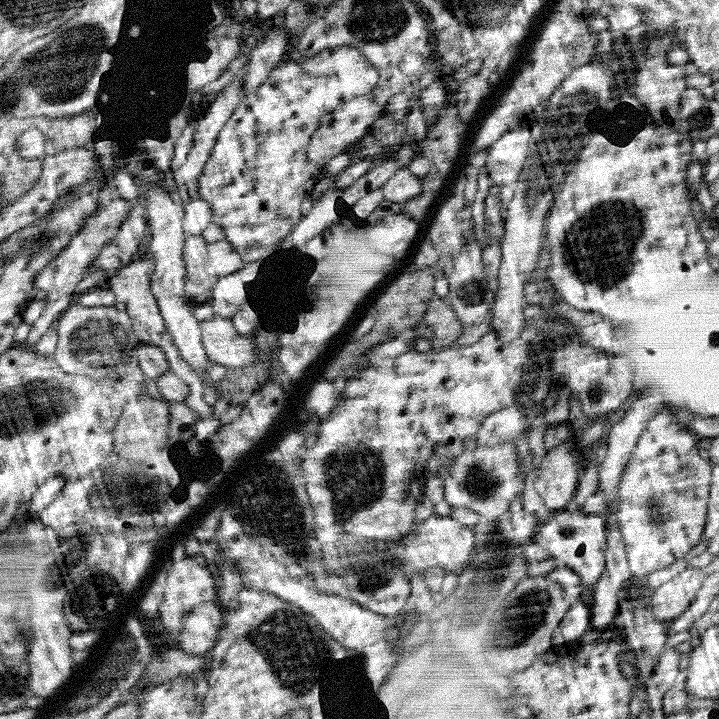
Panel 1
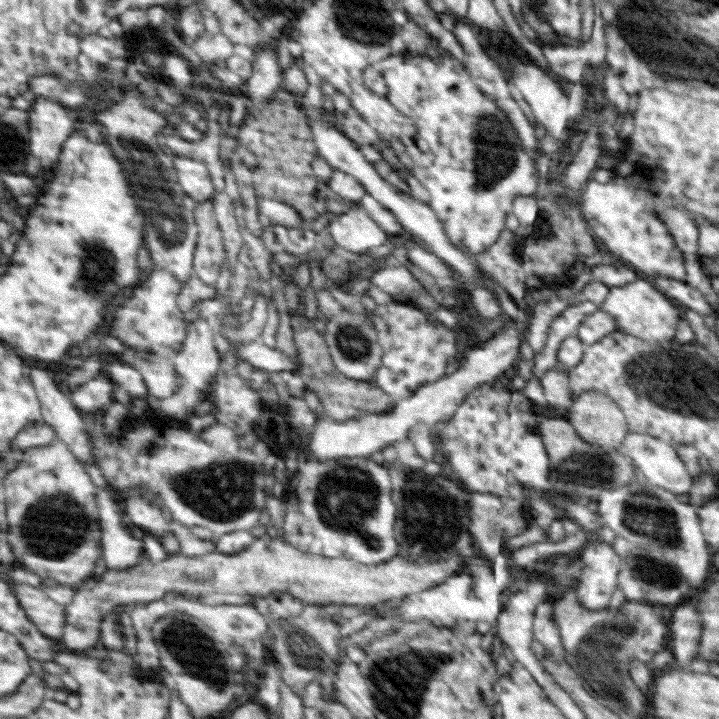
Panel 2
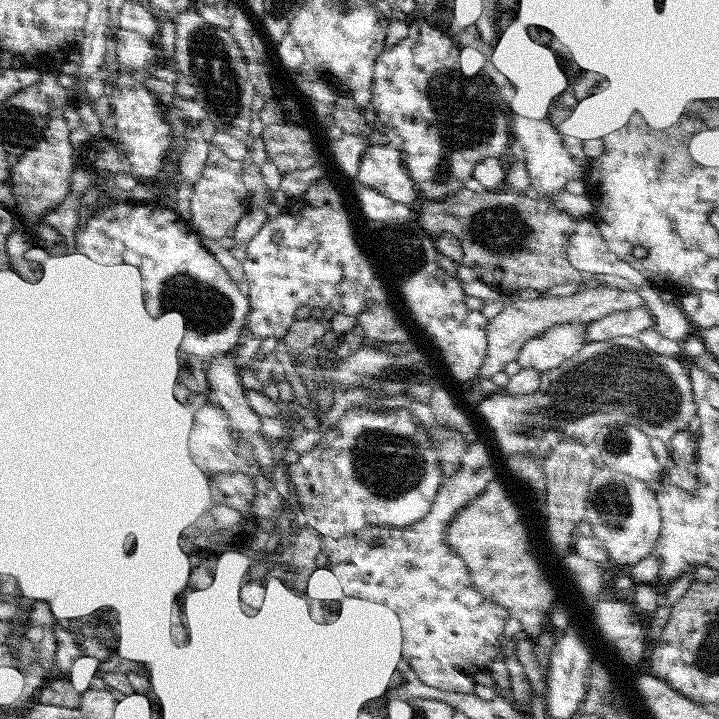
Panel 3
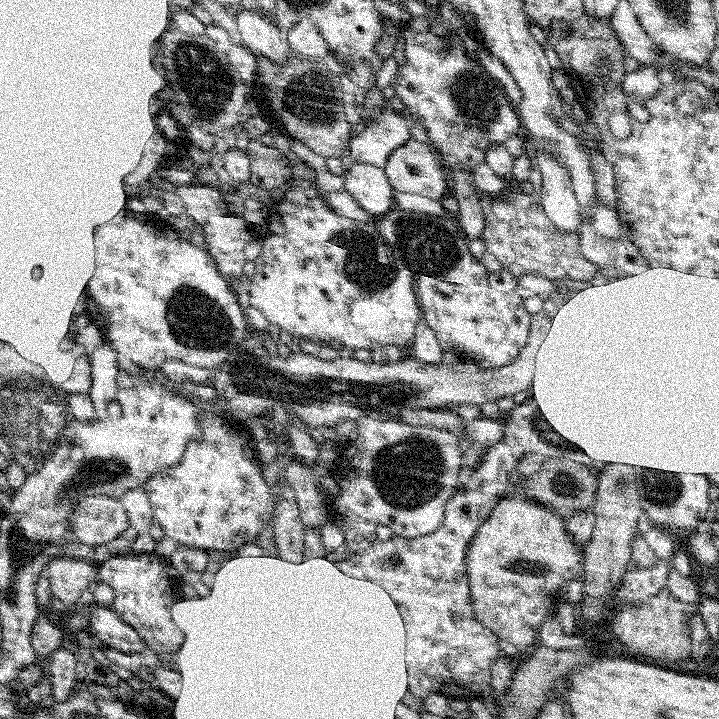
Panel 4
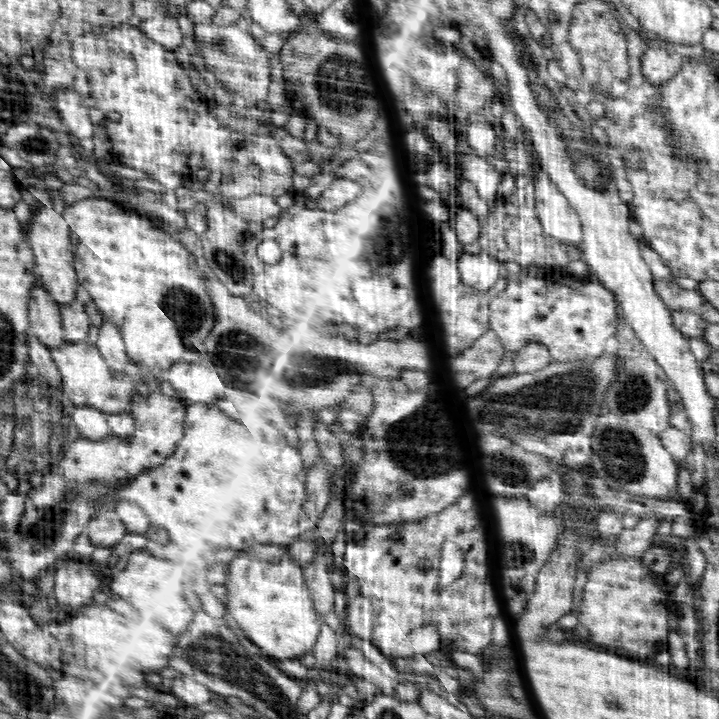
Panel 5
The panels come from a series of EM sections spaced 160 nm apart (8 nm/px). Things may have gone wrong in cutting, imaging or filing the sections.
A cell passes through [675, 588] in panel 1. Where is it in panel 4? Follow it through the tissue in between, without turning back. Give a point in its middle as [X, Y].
[68, 578]

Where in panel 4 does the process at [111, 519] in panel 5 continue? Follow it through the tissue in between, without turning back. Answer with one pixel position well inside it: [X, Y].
[99, 521]

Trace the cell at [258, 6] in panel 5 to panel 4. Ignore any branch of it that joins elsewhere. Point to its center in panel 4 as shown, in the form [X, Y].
[267, 40]

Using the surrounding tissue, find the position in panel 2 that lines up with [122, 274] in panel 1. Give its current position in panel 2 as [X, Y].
[604, 257]

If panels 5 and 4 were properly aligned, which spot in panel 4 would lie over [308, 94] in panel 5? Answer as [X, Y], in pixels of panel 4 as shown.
[283, 101]

